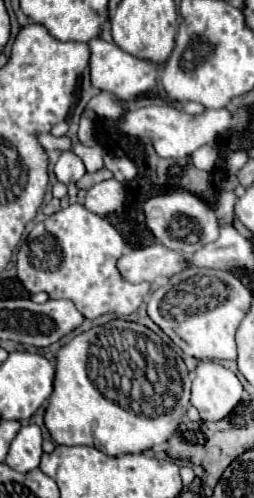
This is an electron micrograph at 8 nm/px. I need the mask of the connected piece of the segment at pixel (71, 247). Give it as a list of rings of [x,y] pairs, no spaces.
[[[78,203],[46,217],[36,223],[18,251],[18,279],[30,293],[48,293],[50,299],[70,299],[86,319],[100,315],[126,317],[134,313],[150,285],[126,281],[116,263],[122,257],[127,244],[122,235],[102,219]]]

